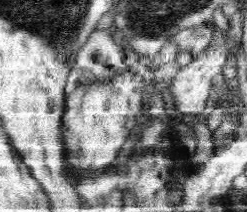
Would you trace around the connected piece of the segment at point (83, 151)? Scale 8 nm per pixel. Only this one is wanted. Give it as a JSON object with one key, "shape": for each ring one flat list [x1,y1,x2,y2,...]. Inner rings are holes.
{"shape":[[129,72,110,84,76,88,65,98,60,144,63,145,63,176,67,180,94,180,113,166,111,162,115,162,121,146,134,128,134,119,145,96,145,86,142,74]]}

